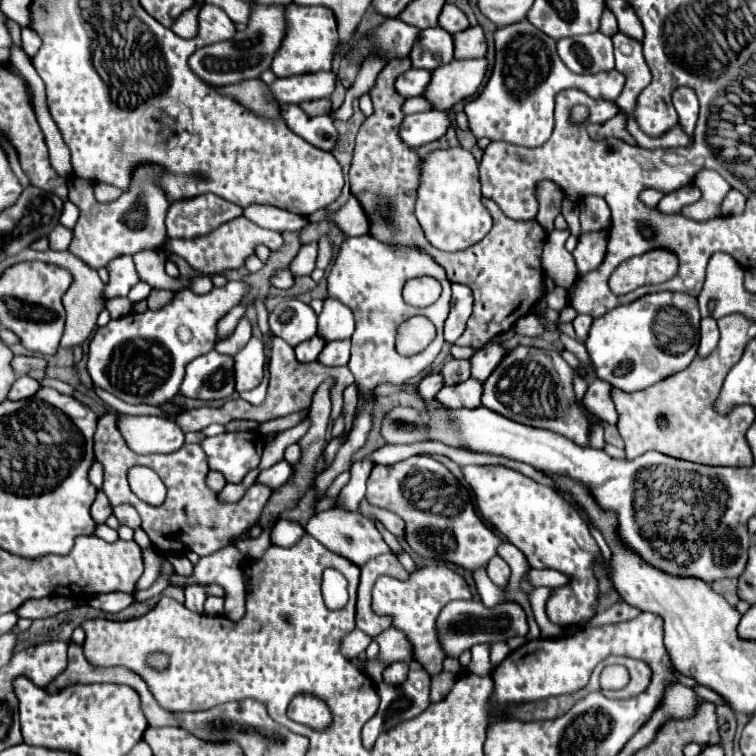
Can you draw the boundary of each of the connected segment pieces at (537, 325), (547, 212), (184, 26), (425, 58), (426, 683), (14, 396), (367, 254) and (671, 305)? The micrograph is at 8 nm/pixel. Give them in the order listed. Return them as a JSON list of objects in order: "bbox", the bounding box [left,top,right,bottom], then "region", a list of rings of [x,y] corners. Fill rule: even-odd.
[{"bbox":[515,315,547,337],"region":[[[525,315],[517,321],[515,325],[515,331],[517,333],[523,333],[523,335],[529,335],[529,337],[537,337],[537,335],[543,335],[547,329],[541,325],[541,321],[533,315]]]},{"bbox":[535,181,563,233],"region":[[[549,181],[539,183],[537,195],[539,195],[539,213],[535,219],[541,223],[541,227],[545,227],[545,231],[551,233],[553,231],[553,219],[557,213],[561,213],[563,195],[557,189],[557,185],[549,183]]]},{"bbox":[171,5,201,39],"region":[[[195,5],[193,11],[185,11],[171,27],[171,31],[183,39],[191,39],[197,35],[197,11],[199,11],[201,5]]]},{"bbox":[411,27,453,69],"region":[[[441,27],[423,29],[419,39],[411,49],[411,61],[415,69],[437,69],[453,61],[453,35],[445,33]]]},{"bbox":[363,663,431,749],"region":[[[411,663],[411,671],[409,671],[409,677],[405,683],[401,685],[389,685],[389,683],[379,683],[377,685],[377,693],[381,697],[381,707],[379,707],[379,713],[365,723],[363,727],[363,747],[371,749],[377,735],[381,731],[387,731],[391,727],[395,727],[397,723],[401,721],[409,721],[413,717],[417,717],[419,713],[423,713],[429,705],[431,705],[431,699],[429,699],[429,687],[431,687],[431,677],[429,673],[425,673],[425,669],[419,665],[419,663]]]},{"bbox":[9,375,41,401],"region":[[[23,375],[23,377],[19,377],[19,379],[13,383],[13,387],[11,387],[11,391],[9,391],[9,401],[29,399],[29,397],[33,397],[33,395],[39,391],[39,387],[41,387],[39,381]]]},{"bbox":[315,235,451,501],"region":[[[371,235],[347,237],[343,241],[341,251],[339,251],[339,255],[331,267],[327,281],[329,281],[329,297],[345,303],[355,315],[357,327],[355,327],[355,333],[351,339],[353,347],[351,347],[351,359],[349,359],[347,367],[351,369],[351,373],[355,377],[355,385],[359,389],[357,397],[359,397],[359,401],[363,401],[363,407],[357,413],[349,441],[337,451],[333,465],[317,475],[317,479],[315,479],[315,491],[317,491],[315,501],[325,497],[325,491],[331,487],[331,483],[335,481],[335,477],[339,473],[349,471],[353,455],[365,445],[367,435],[369,435],[371,425],[373,425],[373,407],[377,401],[377,395],[373,389],[377,389],[381,383],[401,385],[401,383],[413,379],[415,375],[419,375],[425,367],[429,367],[435,361],[435,357],[439,355],[439,351],[445,343],[443,321],[449,315],[449,301],[451,301],[451,283],[449,283],[443,267],[437,267],[437,263],[427,253],[421,253],[417,249],[409,249],[403,245],[399,245],[399,247],[397,245],[385,245],[385,243],[375,241]],[[421,275],[435,277],[443,285],[443,293],[441,293],[439,301],[433,303],[431,307],[425,307],[425,309],[409,307],[405,301],[401,301],[401,289],[403,289],[405,281],[409,277],[421,277]],[[413,315],[425,315],[427,319],[431,319],[433,325],[437,327],[437,337],[421,353],[417,353],[413,357],[401,357],[395,351],[395,333],[397,333],[397,327],[401,325],[401,321],[407,321]]]},{"bbox":[585,293,699,391],"region":[[[655,293],[615,307],[593,321],[585,341],[597,377],[621,391],[637,391],[683,371],[697,355],[699,319],[697,299],[685,293]]]}]

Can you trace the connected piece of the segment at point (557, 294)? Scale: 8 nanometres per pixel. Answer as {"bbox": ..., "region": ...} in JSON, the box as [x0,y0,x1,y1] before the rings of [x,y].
{"bbox":[546,287,570,312],"region":[[[557,287],[554,291],[546,296],[548,307],[555,311],[559,312],[561,309],[563,309],[563,307],[570,305],[568,291],[561,287]]]}

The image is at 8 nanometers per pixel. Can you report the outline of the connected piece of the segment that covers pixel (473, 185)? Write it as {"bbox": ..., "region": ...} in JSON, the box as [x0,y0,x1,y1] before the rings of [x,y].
{"bbox":[415,149,491,251],"region":[[[437,149],[423,157],[415,215],[429,243],[441,251],[463,251],[479,243],[491,231],[491,215],[481,203],[477,161],[467,149]]]}

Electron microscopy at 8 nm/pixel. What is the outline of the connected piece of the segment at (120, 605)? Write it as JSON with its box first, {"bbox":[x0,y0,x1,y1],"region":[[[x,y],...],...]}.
{"bbox":[87,593,135,613],"region":[[[101,593],[101,595],[93,595],[87,603],[95,609],[117,613],[117,611],[123,611],[125,607],[129,607],[131,603],[135,603],[135,595],[133,593],[129,593],[129,595],[125,595],[125,593]]]}

